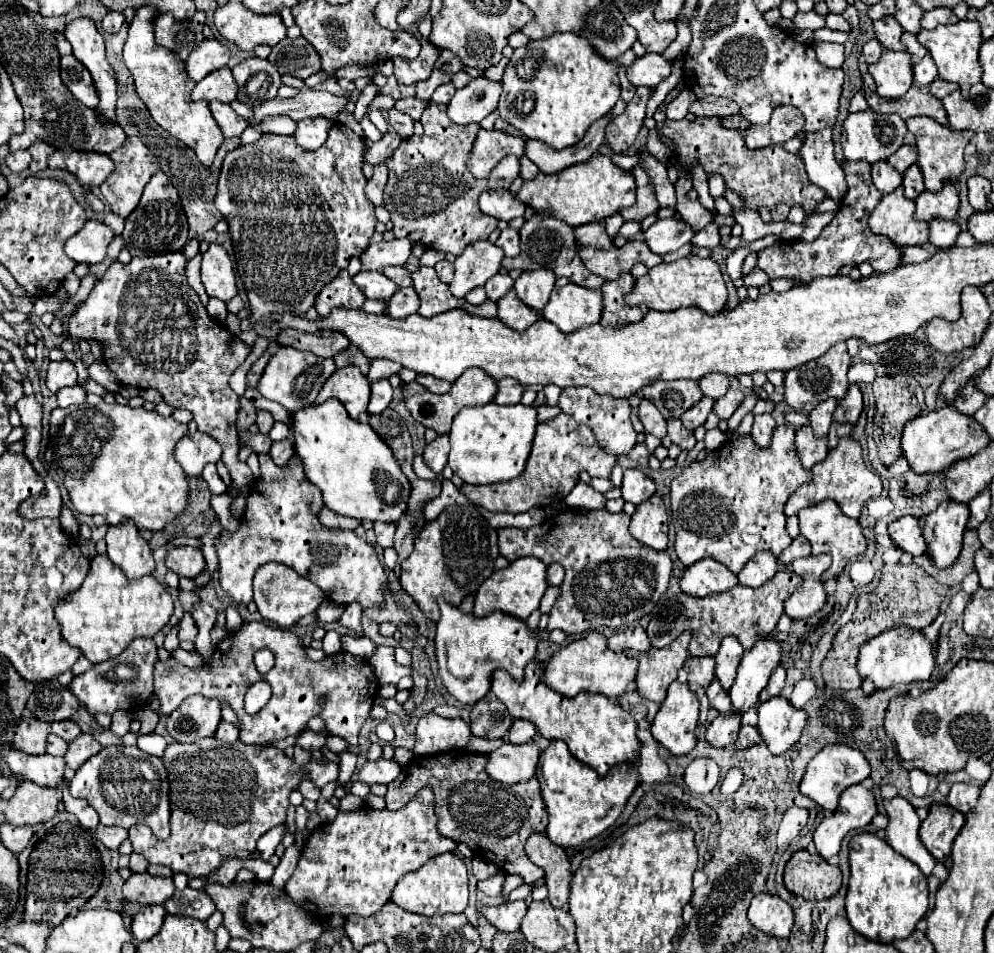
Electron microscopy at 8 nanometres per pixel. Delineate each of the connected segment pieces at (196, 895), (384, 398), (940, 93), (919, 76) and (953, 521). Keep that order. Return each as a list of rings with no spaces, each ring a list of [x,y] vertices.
[[[193,888],[175,890],[175,894],[167,900],[165,908],[169,914],[189,916],[197,920],[207,920],[215,912],[213,898],[209,898],[205,890],[193,890]]]
[[[387,378],[371,382],[371,402],[369,402],[367,412],[369,414],[379,414],[381,410],[385,410],[389,406],[391,398],[393,398],[393,388],[391,388]]]
[[[937,78],[937,80],[931,84],[931,90],[929,90],[929,92],[931,92],[935,98],[941,100],[941,98],[945,98],[947,94],[951,94],[951,92],[957,90],[957,88],[959,88],[957,84],[953,84],[953,82],[945,82],[945,80]]]
[[[925,54],[923,60],[919,64],[913,66],[913,74],[915,74],[915,84],[917,86],[929,86],[935,78],[937,78],[937,68],[933,58],[929,58],[931,54]]]
[[[955,500],[941,502],[941,506],[923,520],[923,536],[939,568],[947,568],[957,560],[967,520],[969,506]]]

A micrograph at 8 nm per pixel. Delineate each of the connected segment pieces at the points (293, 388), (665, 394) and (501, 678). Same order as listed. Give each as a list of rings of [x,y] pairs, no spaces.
[[[279,346],[277,354],[269,360],[269,364],[259,380],[259,392],[265,398],[275,400],[281,406],[285,406],[289,412],[295,412],[301,406],[315,402],[321,386],[335,370],[337,370],[337,366],[335,366],[333,358],[321,358],[311,352],[301,352],[297,348],[291,348],[291,346]]]
[[[659,380],[659,382],[645,386],[641,392],[643,392],[643,398],[653,402],[665,418],[669,418],[669,416],[679,418],[689,406],[699,402],[703,396],[697,382],[663,382],[663,380]]]
[[[533,658],[525,668],[523,682],[515,680],[505,670],[495,670],[491,676],[491,692],[507,706],[513,718],[523,718],[535,724],[535,728],[545,738],[561,738],[567,742],[571,754],[579,758],[579,762],[597,770],[597,774],[605,776],[613,764],[631,762],[635,750],[639,748],[639,740],[635,734],[637,722],[629,712],[625,712],[619,704],[611,702],[605,694],[579,692],[575,698],[567,698],[555,690],[551,690],[543,682],[543,664]]]

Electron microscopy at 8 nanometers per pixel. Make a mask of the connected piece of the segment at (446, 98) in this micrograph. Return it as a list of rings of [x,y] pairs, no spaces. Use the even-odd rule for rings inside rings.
[[[449,82],[449,84],[441,84],[435,92],[433,92],[433,96],[431,96],[431,100],[433,102],[437,102],[437,104],[449,104],[451,102],[451,98],[453,98],[453,94],[455,94],[455,86]]]

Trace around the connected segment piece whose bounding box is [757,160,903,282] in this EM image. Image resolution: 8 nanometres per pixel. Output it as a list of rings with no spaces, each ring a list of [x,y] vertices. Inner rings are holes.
[[[843,160],[841,168],[847,180],[847,194],[841,200],[841,208],[837,216],[823,228],[819,238],[813,242],[805,240],[779,240],[775,246],[759,252],[757,266],[767,272],[771,280],[775,278],[797,278],[799,282],[809,282],[817,276],[835,276],[845,264],[861,264],[867,262],[877,272],[891,272],[901,266],[903,252],[889,238],[881,238],[881,234],[873,234],[867,226],[869,214],[881,200],[881,192],[873,186],[871,180],[871,164],[869,162],[851,162]]]

